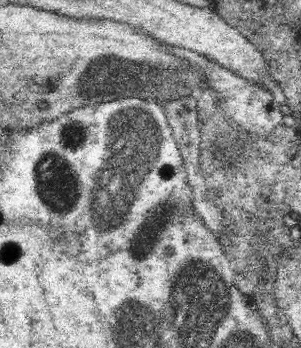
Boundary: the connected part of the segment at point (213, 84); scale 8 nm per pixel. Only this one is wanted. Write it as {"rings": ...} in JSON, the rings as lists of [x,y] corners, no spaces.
{"rings":[[[208,57],[211,62],[208,68],[202,69],[203,77],[205,78],[203,82],[203,89],[218,91],[220,95],[220,105],[222,105],[222,111],[226,112],[226,115],[230,116],[230,119],[234,120],[234,123],[238,123],[238,127],[242,127],[242,130],[248,132],[248,135],[260,135],[260,137],[270,136],[276,128],[282,125],[282,120],[284,120],[284,114],[280,110],[280,103],[276,101],[276,98],[268,91],[268,88],[255,84],[254,82],[249,82],[243,77],[233,73],[228,70],[225,66],[221,64],[212,63],[212,58]]]}

